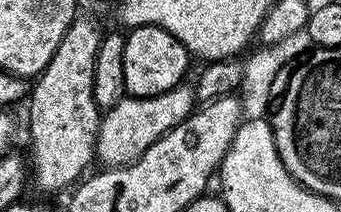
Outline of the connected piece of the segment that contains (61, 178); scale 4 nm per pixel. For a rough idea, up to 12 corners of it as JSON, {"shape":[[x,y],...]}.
{"shape":[[73,19],[27,100],[30,179],[71,188],[96,159],[102,30]]}

